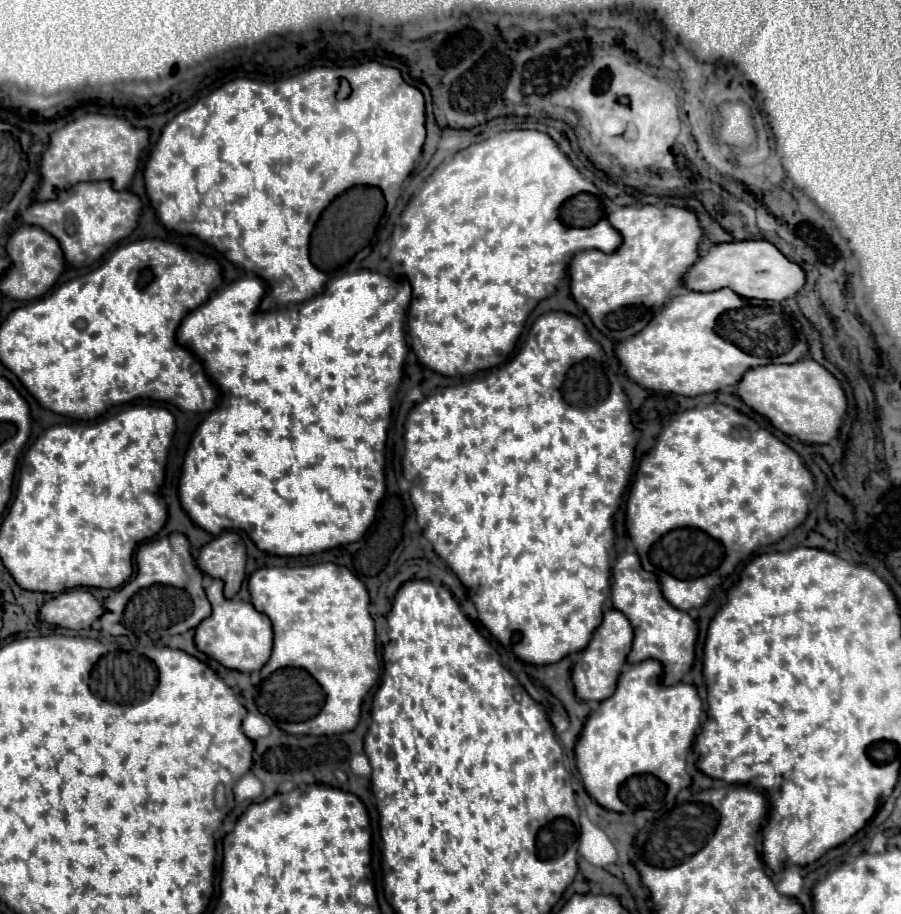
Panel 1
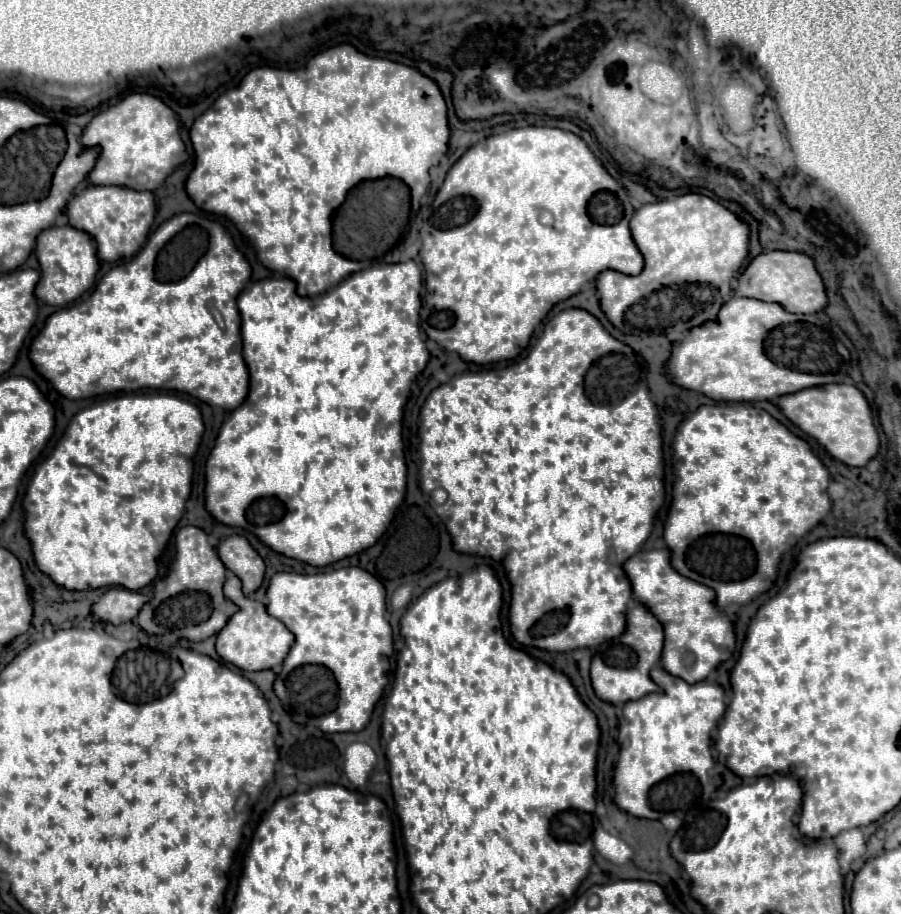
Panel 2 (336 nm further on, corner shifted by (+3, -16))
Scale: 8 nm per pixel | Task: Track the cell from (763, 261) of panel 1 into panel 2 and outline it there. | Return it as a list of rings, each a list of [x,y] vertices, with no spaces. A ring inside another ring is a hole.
[[[782,250],[762,252],[760,256],[756,256],[746,268],[746,272],[740,276],[736,294],[764,302],[776,302],[794,314],[816,314],[828,304],[824,282],[814,266],[814,260],[800,252]]]

